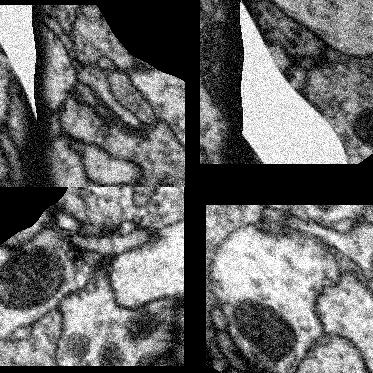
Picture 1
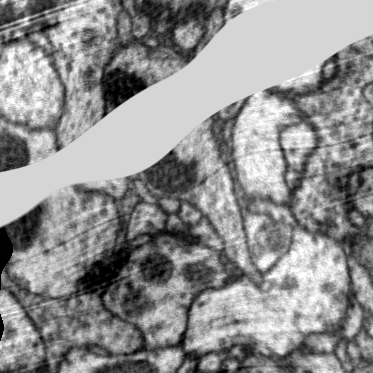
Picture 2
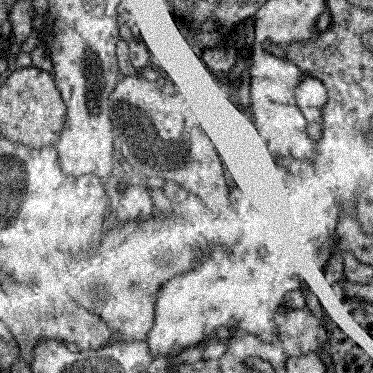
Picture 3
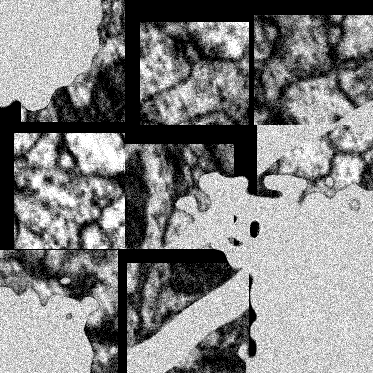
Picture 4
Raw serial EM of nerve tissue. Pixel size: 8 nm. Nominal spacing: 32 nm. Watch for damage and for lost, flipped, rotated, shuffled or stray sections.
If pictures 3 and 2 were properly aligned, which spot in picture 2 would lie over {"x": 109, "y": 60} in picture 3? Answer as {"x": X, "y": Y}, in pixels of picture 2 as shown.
{"x": 109, "y": 35}

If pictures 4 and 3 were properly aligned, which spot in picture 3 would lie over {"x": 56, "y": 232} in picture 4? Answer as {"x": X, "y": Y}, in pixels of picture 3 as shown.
{"x": 344, "y": 87}

